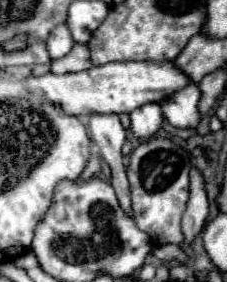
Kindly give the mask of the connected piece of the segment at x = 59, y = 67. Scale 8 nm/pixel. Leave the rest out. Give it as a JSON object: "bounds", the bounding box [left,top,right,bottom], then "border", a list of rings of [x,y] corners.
{"bounds":[51,44,93,74],"border":[[[75,44],[73,50],[51,62],[51,72],[53,74],[69,74],[69,72],[81,72],[81,70],[89,70],[93,64],[89,60],[89,50],[83,44]]]}

